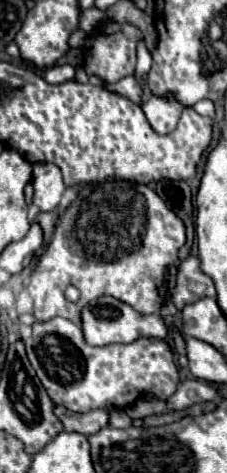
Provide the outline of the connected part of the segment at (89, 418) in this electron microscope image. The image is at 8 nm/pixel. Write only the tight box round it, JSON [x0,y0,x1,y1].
[55,406,109,436]

